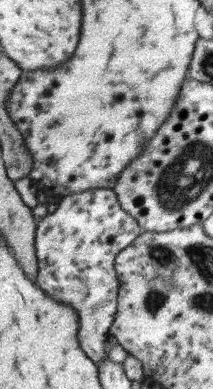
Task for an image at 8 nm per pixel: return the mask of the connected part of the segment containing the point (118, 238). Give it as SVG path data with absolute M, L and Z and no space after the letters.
M97 188L57 198L54 212L36 222L36 287L76 311L77 339L86 357L99 364L106 356L108 327L116 312L119 282L113 268L117 253L144 231L118 204L114 191Z

